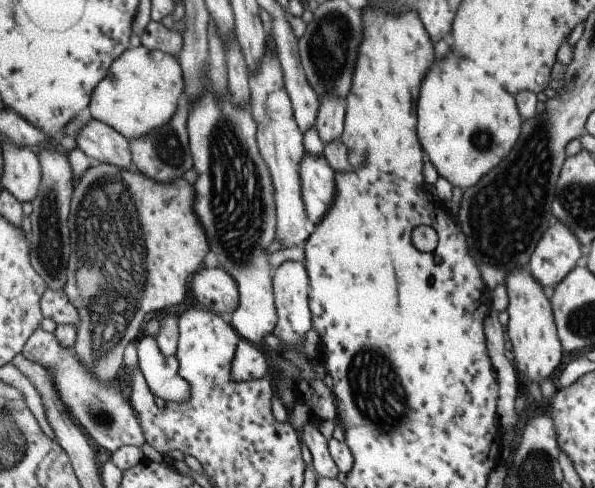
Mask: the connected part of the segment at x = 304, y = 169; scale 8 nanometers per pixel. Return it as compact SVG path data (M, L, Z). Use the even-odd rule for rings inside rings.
M304 150L298 170L300 198L304 204L304 214L312 224L318 224L332 206L336 194L332 172L324 156L312 156Z

